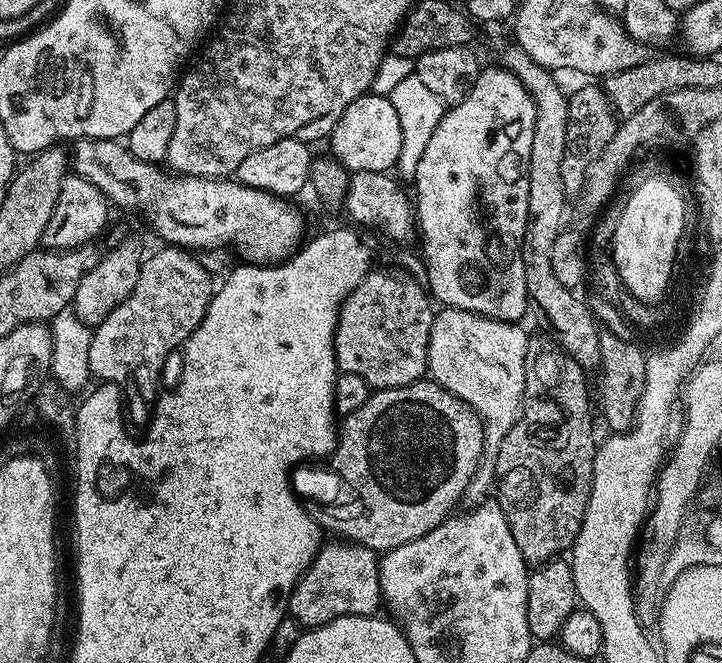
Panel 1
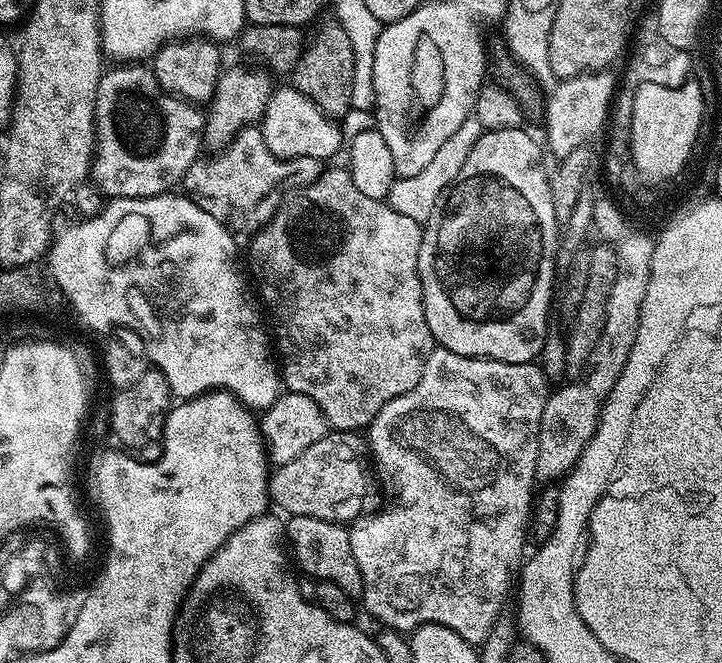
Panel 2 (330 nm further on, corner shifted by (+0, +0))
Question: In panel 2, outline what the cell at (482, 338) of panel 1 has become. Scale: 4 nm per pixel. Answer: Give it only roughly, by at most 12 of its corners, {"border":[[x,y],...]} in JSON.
{"border":[[433,347],[366,448],[362,608],[478,646],[522,564],[539,363]]}

